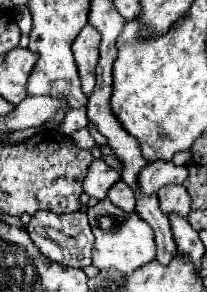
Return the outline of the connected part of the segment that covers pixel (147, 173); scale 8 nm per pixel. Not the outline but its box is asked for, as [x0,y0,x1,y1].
[137,160,187,194]

